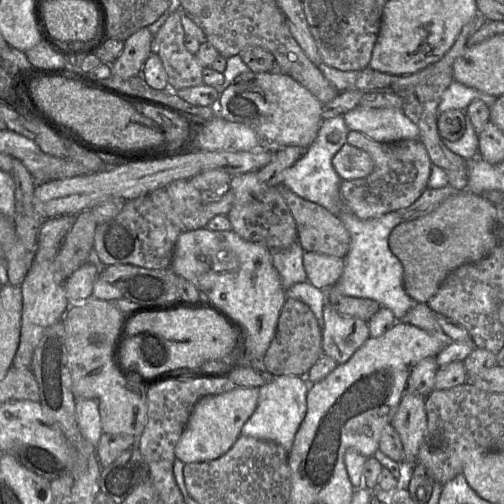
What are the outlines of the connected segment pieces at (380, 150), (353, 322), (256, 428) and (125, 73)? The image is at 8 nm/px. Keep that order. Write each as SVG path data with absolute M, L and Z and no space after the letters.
M350 130L347 135L347 143L366 151L371 156L374 164L374 168L368 176L353 180L342 180L340 183L339 192L342 202L358 218L376 218L386 213L406 208L415 202L427 188L432 162L425 145L420 140L382 143L367 137L361 132Z
M328 289L323 307L323 353L342 364L370 337L369 328L362 319L338 313L328 302L327 292Z
M282 375L272 377L264 386L259 388L257 407L244 423L241 435L273 441L288 452L306 414L306 397L309 385L306 376Z
M143 27L124 41L124 48L111 68L111 77L128 79L141 75L142 68L151 54L152 33Z

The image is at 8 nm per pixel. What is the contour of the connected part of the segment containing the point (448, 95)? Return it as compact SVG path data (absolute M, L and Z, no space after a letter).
M454 80L440 98L437 117L441 113L451 109L466 111L473 100L481 100L490 107L497 100L497 97L488 95Z

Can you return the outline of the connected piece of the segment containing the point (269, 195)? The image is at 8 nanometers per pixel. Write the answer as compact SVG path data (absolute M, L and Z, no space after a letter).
M257 171L233 175L229 189L234 193L234 202L227 217L241 238L264 244L272 251L284 250L298 240L296 221L286 201L276 186L259 180Z

